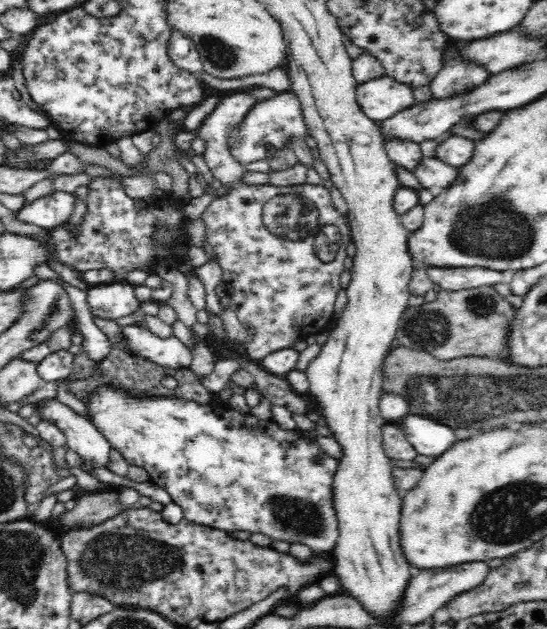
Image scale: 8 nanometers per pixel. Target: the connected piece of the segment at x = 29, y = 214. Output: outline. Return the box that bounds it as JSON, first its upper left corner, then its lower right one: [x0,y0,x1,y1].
[17,191,77,230]

